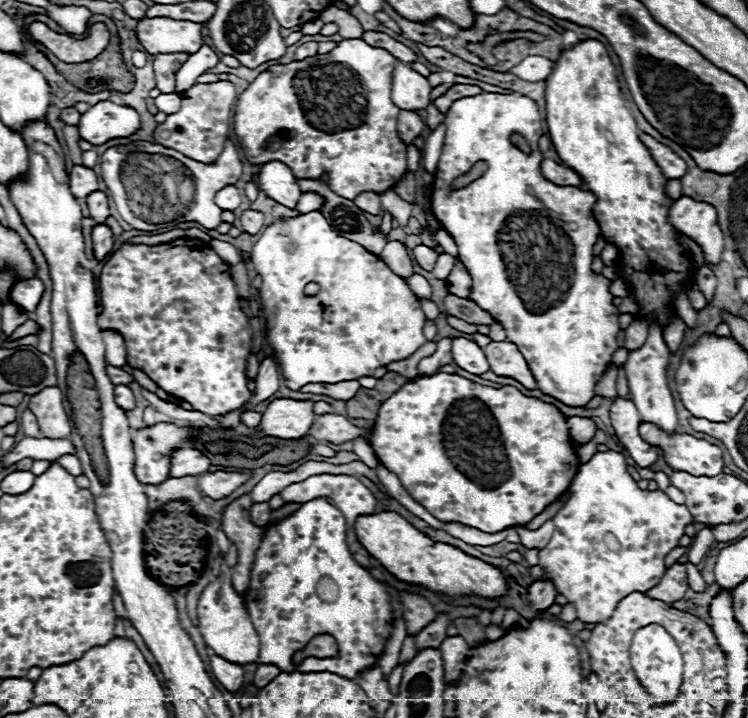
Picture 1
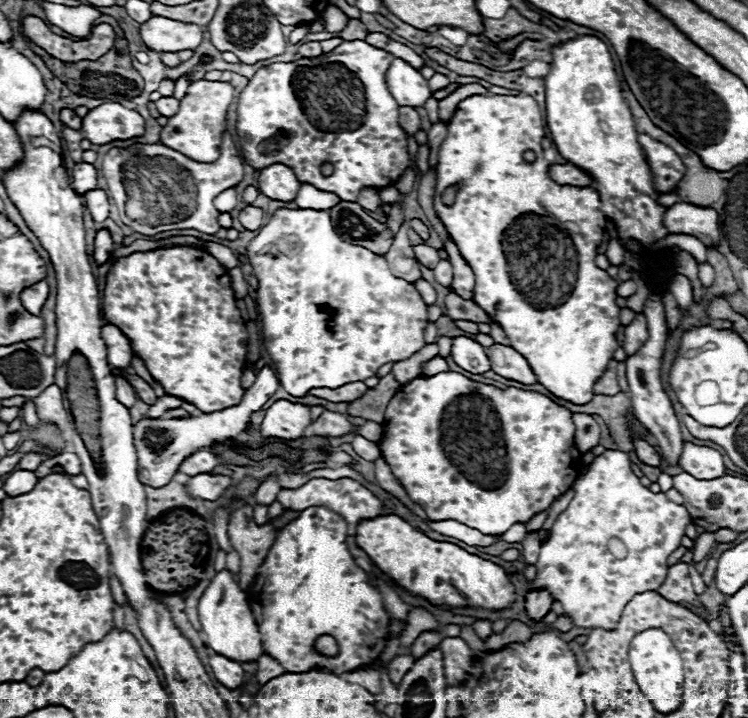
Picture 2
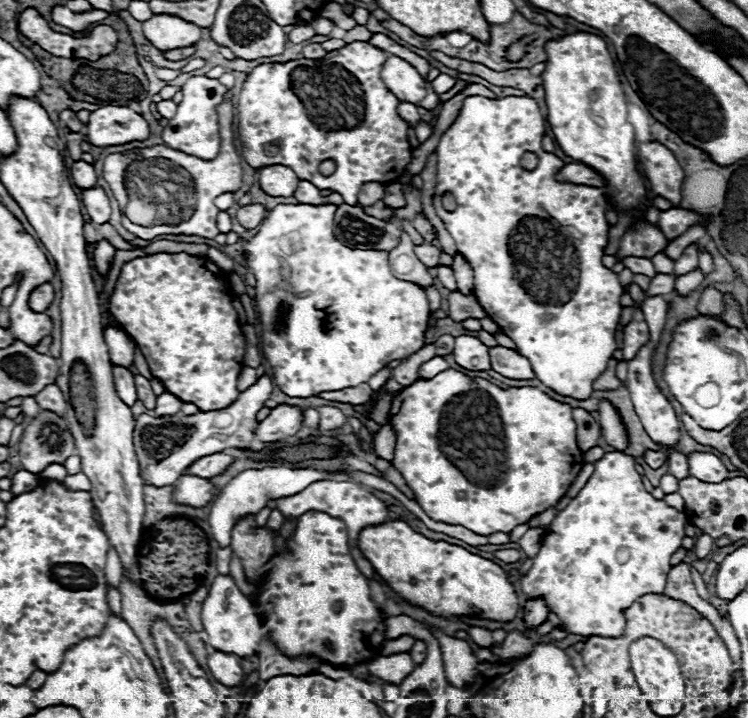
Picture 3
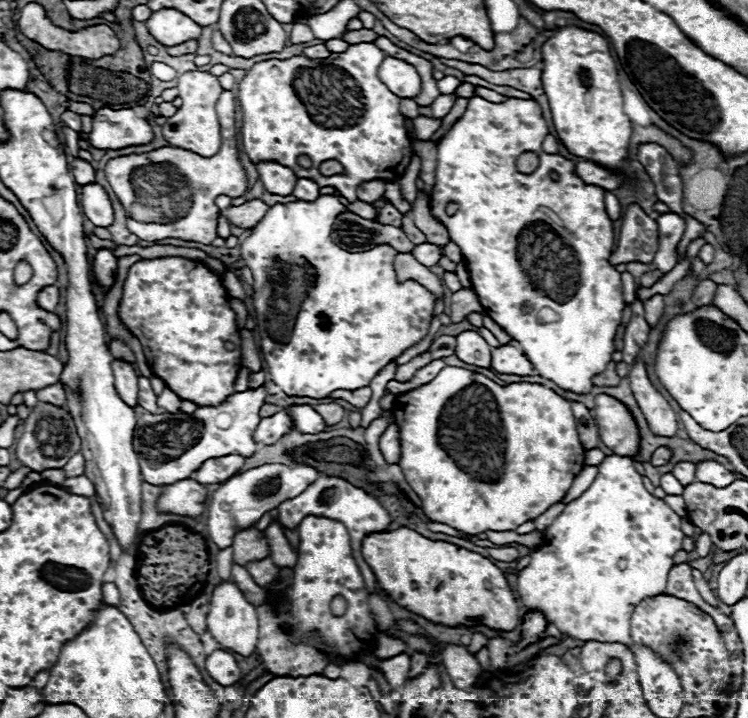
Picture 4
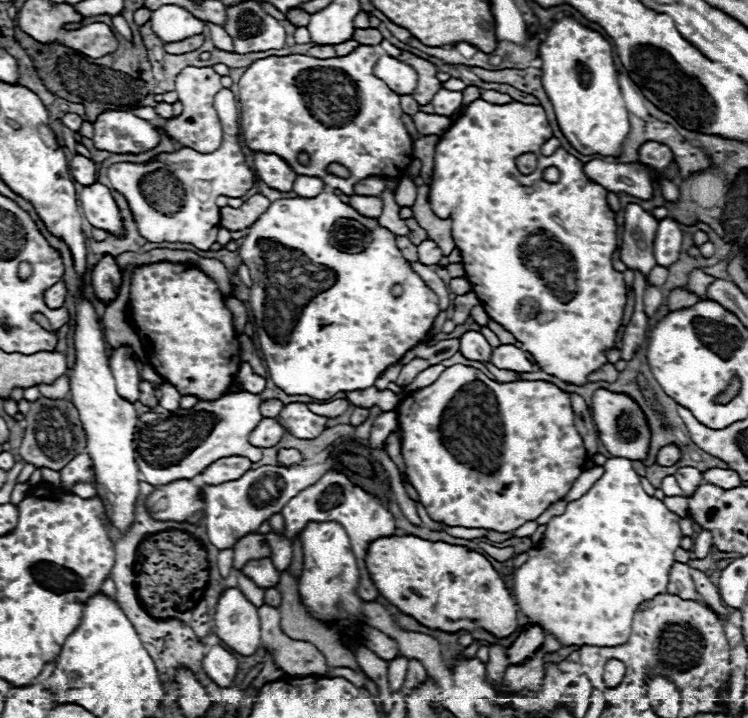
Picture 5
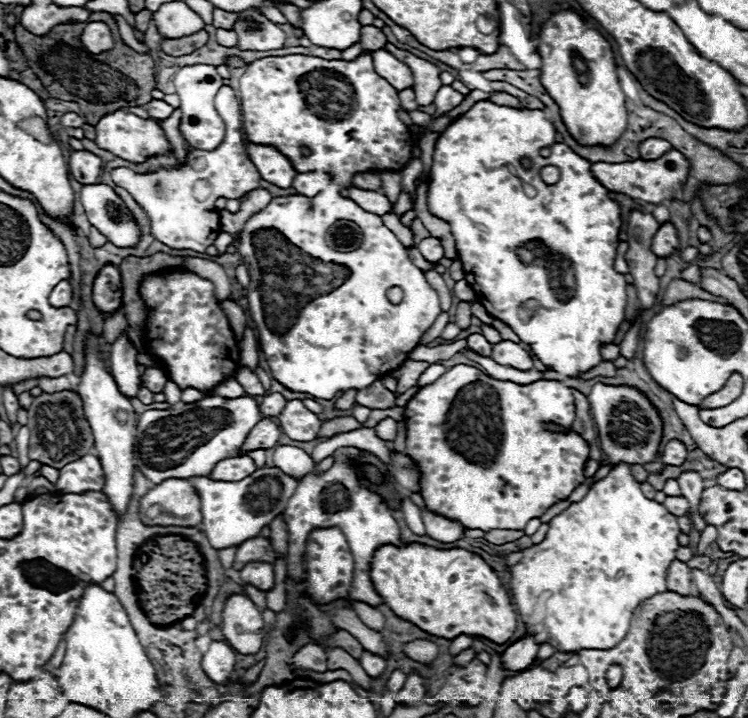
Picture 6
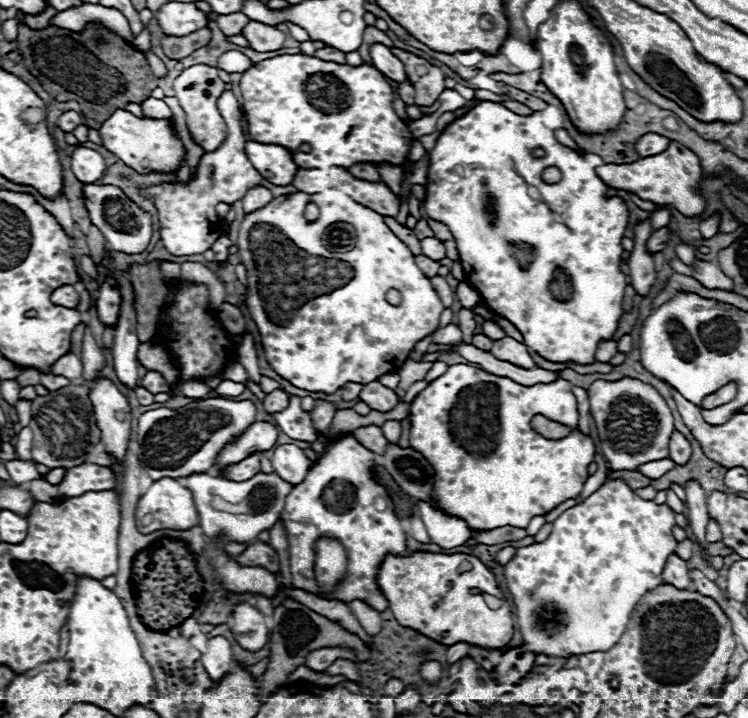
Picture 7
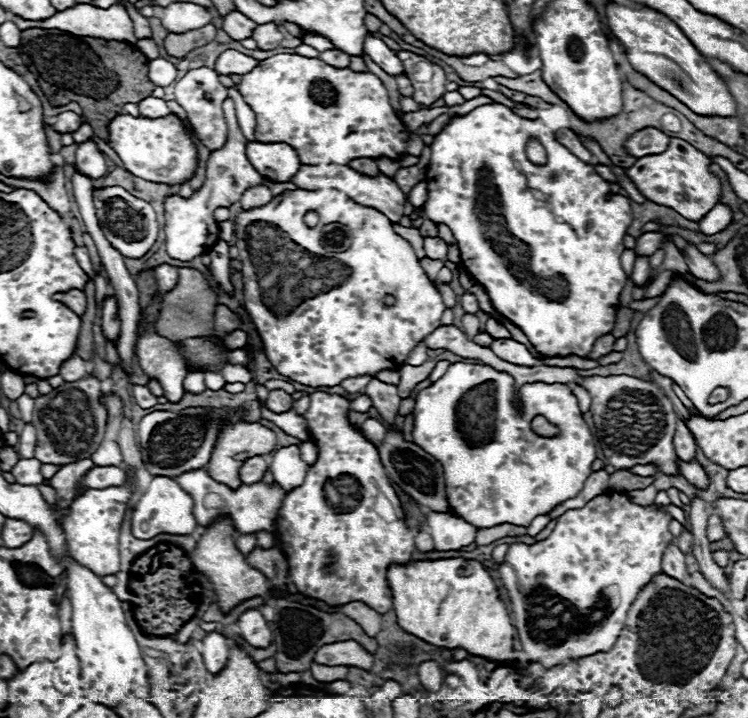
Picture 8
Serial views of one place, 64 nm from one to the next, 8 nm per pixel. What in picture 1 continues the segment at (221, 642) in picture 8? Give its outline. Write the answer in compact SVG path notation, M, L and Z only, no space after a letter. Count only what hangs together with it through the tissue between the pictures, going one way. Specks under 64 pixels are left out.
M212 656L210 658L210 666L212 666L212 674L214 678L228 690L228 692L236 692L242 682L244 682L244 670L240 664L228 662L222 656Z

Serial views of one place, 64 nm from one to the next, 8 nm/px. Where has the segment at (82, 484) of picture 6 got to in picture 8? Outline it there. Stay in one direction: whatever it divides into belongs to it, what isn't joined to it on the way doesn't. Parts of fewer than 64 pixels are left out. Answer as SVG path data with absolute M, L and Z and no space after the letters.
M96 466L86 474L84 484L86 484L86 488L108 488L108 486L118 486L122 480L124 480L124 472L120 468Z

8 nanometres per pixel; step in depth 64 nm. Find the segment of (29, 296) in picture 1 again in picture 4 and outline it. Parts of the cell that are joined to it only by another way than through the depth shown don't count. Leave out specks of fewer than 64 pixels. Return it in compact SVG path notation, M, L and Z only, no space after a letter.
M46 286L42 288L42 292L38 294L38 304L44 308L44 310L50 310L54 312L56 306L60 302L60 288L58 286Z

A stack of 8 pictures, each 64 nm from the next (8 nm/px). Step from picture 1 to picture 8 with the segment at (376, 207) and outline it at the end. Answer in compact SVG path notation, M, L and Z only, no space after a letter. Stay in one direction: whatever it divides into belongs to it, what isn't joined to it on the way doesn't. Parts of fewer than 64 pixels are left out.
M356 158L356 160L350 160L350 166L354 166L354 170L358 170L362 174L370 174L370 176L380 174L380 170L376 166L376 160L372 160L372 158Z

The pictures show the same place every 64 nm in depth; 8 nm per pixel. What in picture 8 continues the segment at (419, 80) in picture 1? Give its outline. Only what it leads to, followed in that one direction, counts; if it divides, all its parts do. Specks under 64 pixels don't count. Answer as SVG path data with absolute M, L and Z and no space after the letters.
M366 34L364 38L364 52L384 70L388 72L390 76L396 76L396 74L402 74L404 68L402 68L402 62L398 60L396 52L390 50L382 38L376 38L372 34Z

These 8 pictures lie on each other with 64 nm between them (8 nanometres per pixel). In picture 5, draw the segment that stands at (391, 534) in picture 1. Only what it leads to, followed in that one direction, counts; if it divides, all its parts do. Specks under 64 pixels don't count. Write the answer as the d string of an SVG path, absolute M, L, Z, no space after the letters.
M416 536L380 538L370 544L366 566L378 592L392 606L412 616L426 628L442 630L450 634L460 630L484 630L496 638L506 638L518 628L518 606L512 600L504 580L482 554L472 552L464 546L452 546L446 542L428 542Z

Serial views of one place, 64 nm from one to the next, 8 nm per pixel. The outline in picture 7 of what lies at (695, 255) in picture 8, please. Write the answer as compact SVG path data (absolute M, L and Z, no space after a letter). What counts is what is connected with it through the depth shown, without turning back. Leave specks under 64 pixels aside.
M694 258L692 262L692 276L698 278L698 282L702 282L702 286L706 288L720 288L720 290L732 290L732 280L726 278L726 274L714 266L712 262L704 262Z

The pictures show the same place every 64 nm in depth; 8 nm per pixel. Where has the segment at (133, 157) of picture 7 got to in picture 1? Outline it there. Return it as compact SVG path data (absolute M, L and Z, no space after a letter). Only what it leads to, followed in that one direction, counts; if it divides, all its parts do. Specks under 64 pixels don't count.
M98 102L80 116L78 132L90 144L104 144L112 138L126 138L140 130L140 114L134 108L114 102Z

